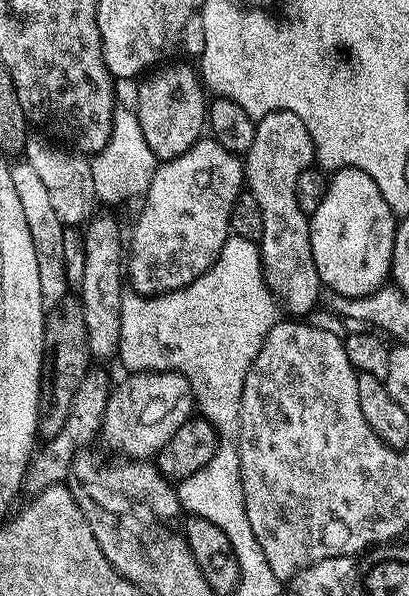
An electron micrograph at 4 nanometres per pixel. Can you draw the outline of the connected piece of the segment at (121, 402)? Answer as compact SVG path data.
M143 370L140 373L130 373L126 382L121 382L112 387L109 399L107 400L107 408L105 415L101 421L100 437L106 438L115 449L118 455L124 456L129 460L153 460L163 448L163 444L167 444L167 440L171 440L171 436L175 436L175 432L179 432L179 428L183 428L183 424L187 419L194 417L195 401L191 384L183 375L175 371L153 371Z

